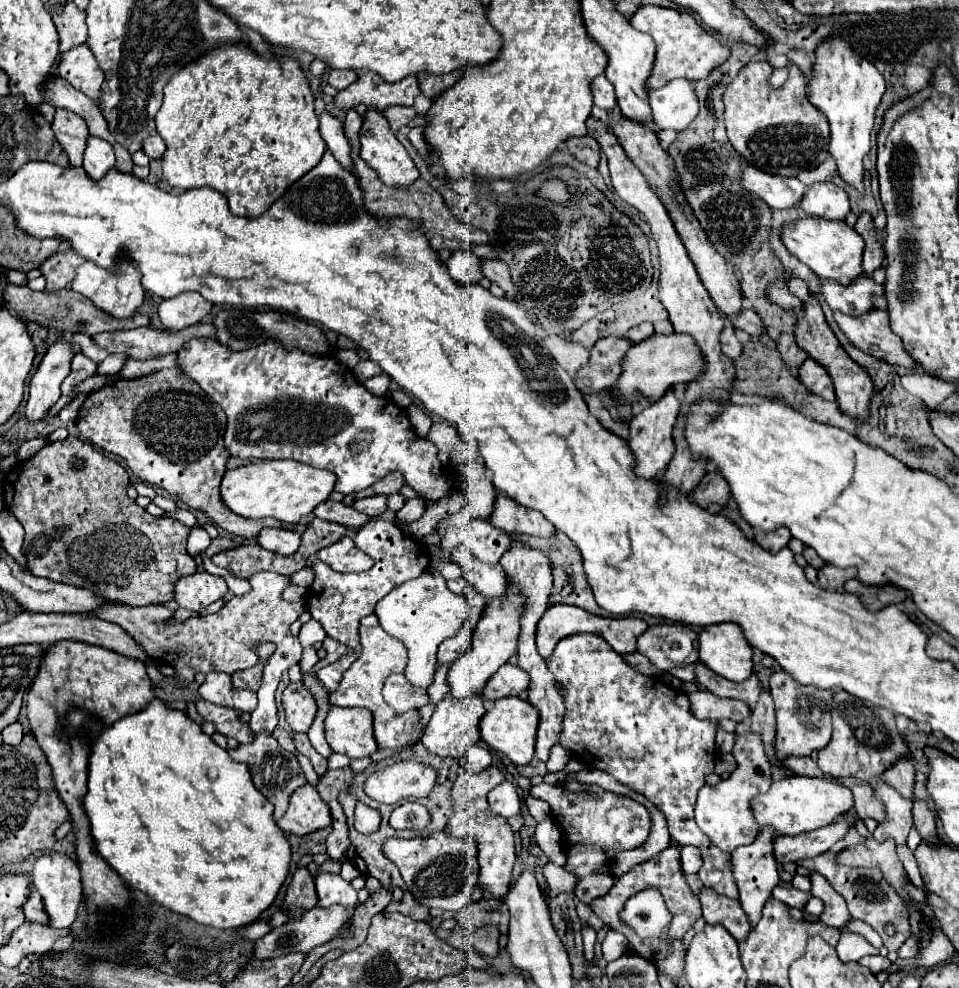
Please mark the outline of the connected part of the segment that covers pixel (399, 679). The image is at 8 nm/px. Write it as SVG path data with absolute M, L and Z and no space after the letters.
M391 675L383 687L383 699L389 707L393 707L397 713L405 713L409 709L415 709L417 699L411 695L411 685L405 679L405 675Z

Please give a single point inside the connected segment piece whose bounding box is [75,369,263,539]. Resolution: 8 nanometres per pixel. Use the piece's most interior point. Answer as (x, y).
(170, 432)

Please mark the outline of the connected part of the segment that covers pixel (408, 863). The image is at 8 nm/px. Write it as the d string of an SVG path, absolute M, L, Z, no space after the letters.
M447 831L435 833L429 839L387 839L383 851L399 867L407 891L419 905L429 909L439 907L445 911L459 911L469 901L469 895L479 879L475 841L451 839Z

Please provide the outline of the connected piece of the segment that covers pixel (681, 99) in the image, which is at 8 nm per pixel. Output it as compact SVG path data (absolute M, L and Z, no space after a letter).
M675 79L659 89L649 89L649 105L653 111L653 123L659 129L675 131L683 131L699 111L693 83L685 79Z

